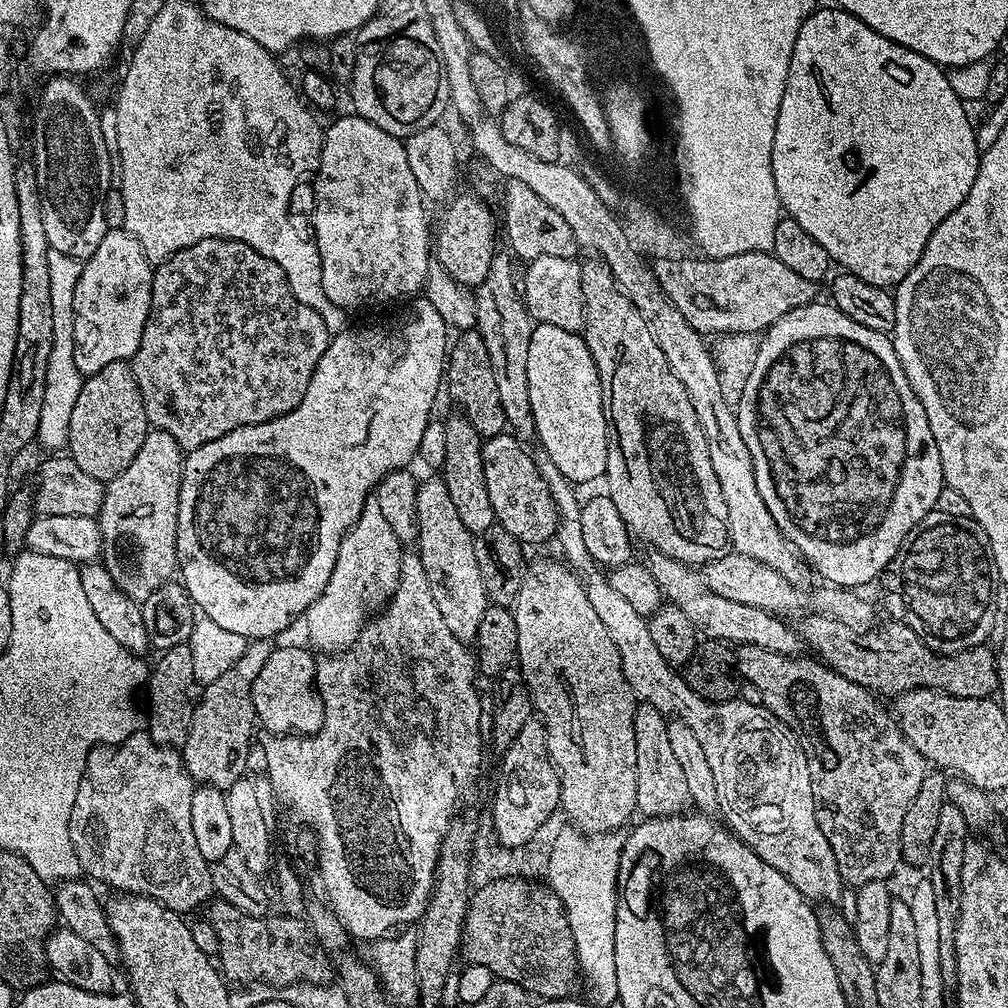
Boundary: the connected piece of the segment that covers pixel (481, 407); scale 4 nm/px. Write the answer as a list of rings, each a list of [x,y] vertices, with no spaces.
[[[464,330],[451,341],[446,361],[446,396],[457,404],[459,411],[478,430],[482,438],[497,436],[505,431],[506,421],[502,402],[498,402],[498,385],[494,383],[494,366],[490,366],[490,354],[482,334],[475,330]]]

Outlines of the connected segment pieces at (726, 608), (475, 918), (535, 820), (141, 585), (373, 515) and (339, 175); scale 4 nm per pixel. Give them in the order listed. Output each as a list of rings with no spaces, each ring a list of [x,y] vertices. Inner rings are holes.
[[[653,551],[651,555],[652,557],[646,560],[646,567],[652,573],[654,582],[658,582],[667,603],[678,606],[678,610],[683,610],[686,618],[694,622],[697,633],[714,640],[725,641],[732,646],[762,646],[762,650],[774,650],[783,656],[795,656],[801,651],[801,637],[797,633],[795,636],[776,613],[758,610],[754,606],[742,606],[742,602],[730,602],[730,598],[714,594],[714,590],[710,590],[704,584],[703,575],[681,560],[664,556],[658,551]]]
[[[501,877],[487,882],[471,893],[464,918],[462,956],[469,964],[486,966],[498,980],[513,980],[523,984],[533,997],[540,1000],[562,1000],[573,995],[578,984],[576,944],[560,899],[551,888],[540,882],[529,882],[520,877]]]
[[[533,718],[518,730],[518,738],[502,754],[500,777],[496,780],[496,793],[492,796],[491,831],[495,843],[516,848],[530,841],[538,826],[546,821],[555,808],[560,807],[560,775],[548,757],[548,743],[544,722]]]
[[[152,428],[134,462],[107,481],[98,513],[102,563],[116,585],[131,600],[143,602],[177,575],[178,494],[186,452],[170,434]]]
[[[365,503],[364,512],[358,514],[353,528],[342,538],[342,546],[338,546],[340,559],[334,562],[331,583],[306,613],[307,643],[317,653],[333,653],[350,647],[364,627],[366,617],[381,611],[391,600],[396,583],[400,581],[401,553],[396,549],[394,531],[388,528],[376,503]]]
[[[355,114],[340,116],[332,125],[323,129],[324,141],[320,147],[320,163],[315,169],[314,177],[316,181],[312,184],[312,232],[314,243],[320,255],[320,269],[322,270],[322,288],[326,298],[337,308],[351,310],[351,308],[364,308],[367,304],[388,304],[391,300],[396,300],[399,296],[412,296],[416,291],[423,289],[428,282],[430,265],[434,260],[434,232],[428,229],[428,212],[426,201],[418,181],[414,179],[414,173],[410,171],[410,162],[406,158],[404,140],[399,136],[386,134],[374,122]]]

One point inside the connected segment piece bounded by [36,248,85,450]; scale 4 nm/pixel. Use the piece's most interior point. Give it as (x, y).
(63, 380)

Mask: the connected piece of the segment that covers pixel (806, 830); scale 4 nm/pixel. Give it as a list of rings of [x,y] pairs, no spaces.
[[[545,454],[537,455],[535,461],[560,513],[555,543],[560,543],[563,559],[578,573],[590,598],[590,606],[594,606],[598,618],[602,618],[602,626],[606,626],[606,634],[610,634],[610,642],[618,646],[622,674],[626,674],[626,682],[637,701],[654,706],[665,717],[686,722],[686,726],[694,730],[714,773],[719,811],[724,811],[723,821],[734,835],[748,844],[766,866],[774,866],[774,870],[785,876],[809,902],[839,905],[840,892],[846,885],[840,876],[834,850],[830,850],[830,842],[826,842],[826,834],[822,834],[818,826],[810,766],[798,751],[792,729],[763,704],[751,704],[739,698],[715,704],[690,690],[683,675],[658,654],[650,639],[646,617],[638,614],[625,596],[618,594],[601,571],[592,569],[579,522],[582,500],[576,497],[574,484],[559,473],[558,466]]]

